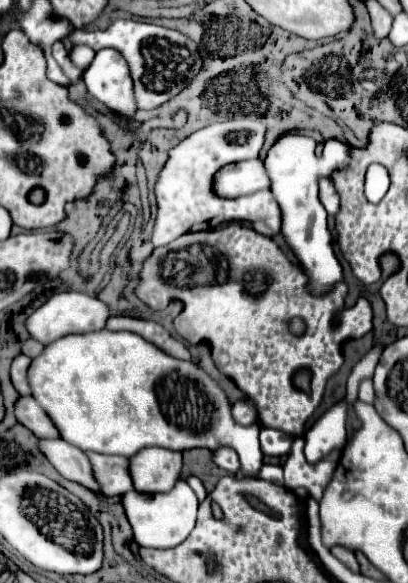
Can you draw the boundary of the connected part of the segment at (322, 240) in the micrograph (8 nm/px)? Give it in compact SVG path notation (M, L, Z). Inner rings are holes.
M305 135L281 137L265 157L265 171L271 179L271 193L281 209L281 235L299 259L303 273L307 275L307 289L313 295L327 295L333 285L343 281L341 265L333 253L333 235L327 227L327 211L317 197L317 179L331 177L333 171L343 169L349 163L349 145L341 141L325 141L323 155L315 157L315 141Z

